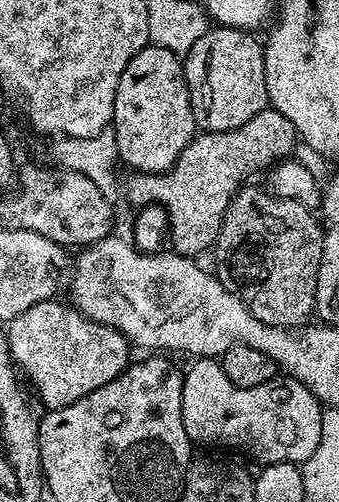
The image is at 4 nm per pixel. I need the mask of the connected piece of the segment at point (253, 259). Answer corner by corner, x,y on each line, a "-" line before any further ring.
251,183
244,184
231,198
227,214
223,216
223,226
219,238
215,240
215,266
213,272
219,282
240,297
248,311
258,321
275,325
278,329
302,326
315,312
317,295
317,267
321,267
321,247
323,227
318,216
310,208
293,199
278,197
266,188
258,189

